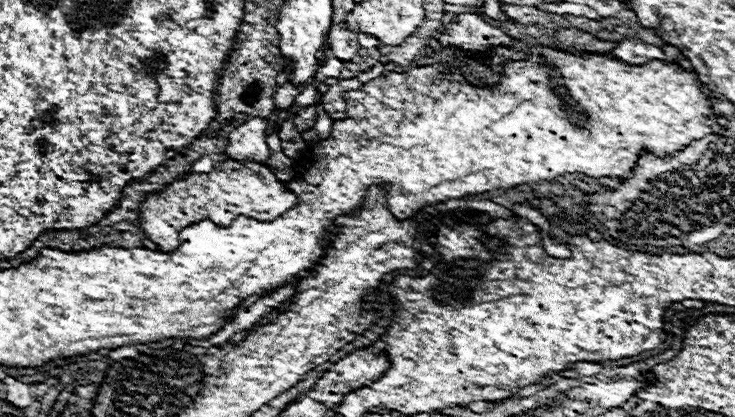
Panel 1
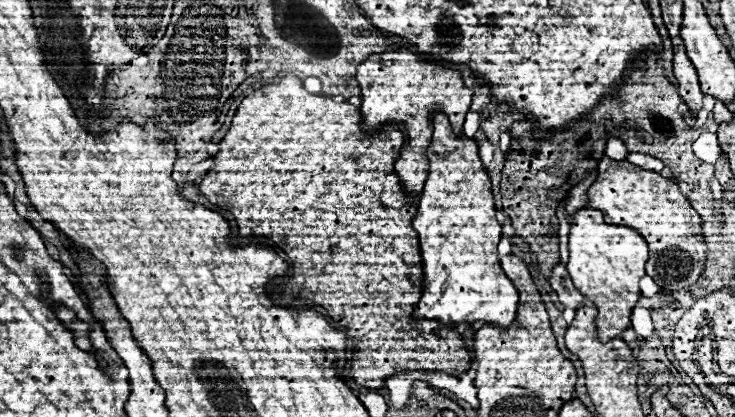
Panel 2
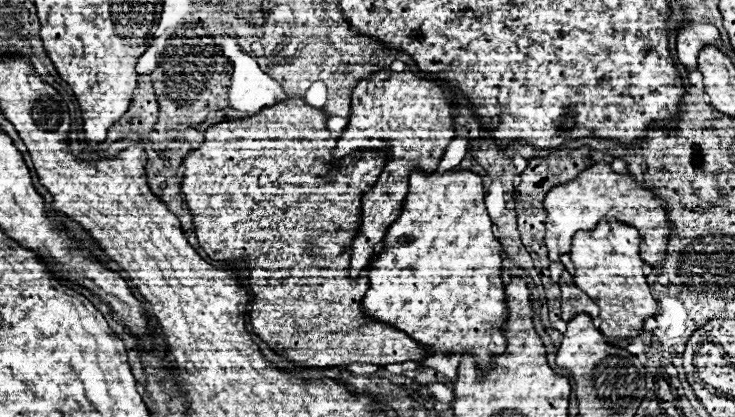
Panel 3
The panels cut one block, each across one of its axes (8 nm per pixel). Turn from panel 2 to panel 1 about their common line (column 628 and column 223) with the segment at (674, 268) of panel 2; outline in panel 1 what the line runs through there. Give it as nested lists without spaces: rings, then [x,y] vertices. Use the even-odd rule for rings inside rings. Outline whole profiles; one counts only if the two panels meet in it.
[[[220,162],[208,174],[190,174],[184,180],[168,184],[142,204],[142,228],[146,236],[164,252],[174,252],[180,246],[180,230],[200,220],[212,220],[216,226],[230,226],[238,216],[254,220],[274,220],[286,210],[294,208],[298,198],[284,182],[272,174],[266,164],[258,162]]]

